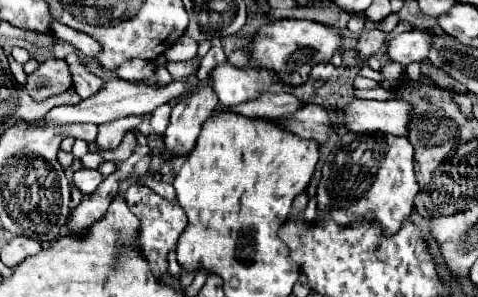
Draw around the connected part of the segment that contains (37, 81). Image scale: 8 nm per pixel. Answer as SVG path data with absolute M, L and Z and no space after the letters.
M64 59L44 61L32 75L28 75L26 91L34 101L44 101L50 95L62 93L72 87L72 73Z

